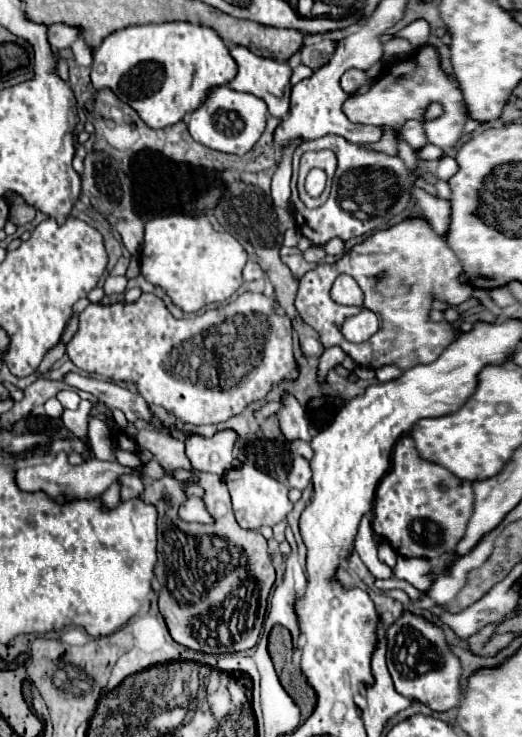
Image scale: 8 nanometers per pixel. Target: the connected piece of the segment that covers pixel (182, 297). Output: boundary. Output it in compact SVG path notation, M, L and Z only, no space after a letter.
M167 215L145 223L145 243L141 249L141 275L167 291L177 307L187 313L229 299L243 283L241 271L247 263L247 253L241 243L211 227L205 215Z

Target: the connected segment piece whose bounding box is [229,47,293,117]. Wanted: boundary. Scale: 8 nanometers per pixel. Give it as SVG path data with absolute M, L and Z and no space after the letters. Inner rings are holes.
M233 47L231 53L233 53L233 59L239 65L239 73L229 83L229 87L235 89L235 91L251 93L251 95L263 99L273 117L285 117L289 113L289 97L291 97L291 83L289 81L291 81L291 73L293 73L289 63L257 57L255 53L249 53L249 49L245 49L245 47Z

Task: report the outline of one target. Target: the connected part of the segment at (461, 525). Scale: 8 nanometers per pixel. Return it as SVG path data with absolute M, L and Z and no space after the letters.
M405 435L397 441L391 471L375 493L373 529L377 535L385 537L399 555L431 561L453 553L463 539L467 521L473 513L473 499L475 495L469 481L457 481L457 477L441 469L441 465L421 461L413 439Z

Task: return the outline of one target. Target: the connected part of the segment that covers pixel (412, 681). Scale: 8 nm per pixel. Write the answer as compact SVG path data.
M403 613L393 627L389 627L387 667L395 689L411 701L429 705L433 711L447 711L459 705L461 699L461 663L449 651L443 631L413 613Z

